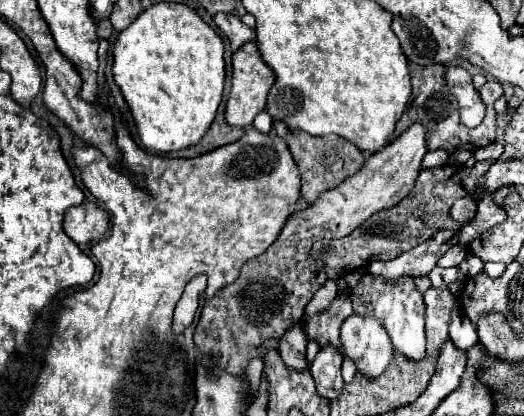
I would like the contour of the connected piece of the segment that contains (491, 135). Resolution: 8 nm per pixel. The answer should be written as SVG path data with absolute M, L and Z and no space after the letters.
M411 64L411 82L413 82L413 94L411 94L411 102L407 106L407 110L403 112L403 118L397 122L397 130L395 130L395 138L405 132L411 124L421 122L427 126L427 146L429 150L437 150L443 148L449 154L455 154L459 150L477 150L481 146L493 144L495 142L495 134L497 134L497 114L493 110L493 102L503 96L503 88L497 80L487 80L483 84L483 102L487 106L487 116L485 120L477 126L477 128L467 128L465 124L459 122L459 108L457 108L457 100L455 96L449 92L445 78L443 78L443 64L429 64L429 66L419 66L419 64Z

